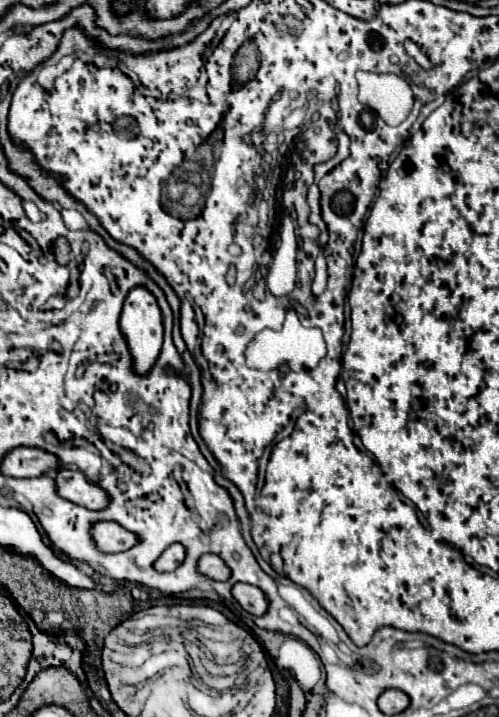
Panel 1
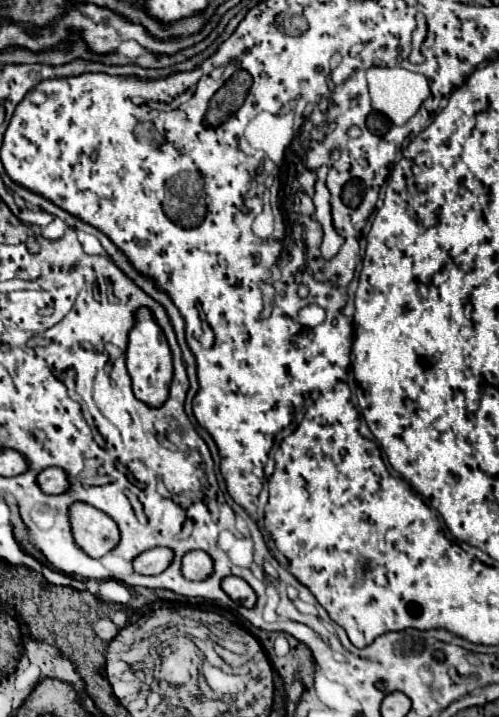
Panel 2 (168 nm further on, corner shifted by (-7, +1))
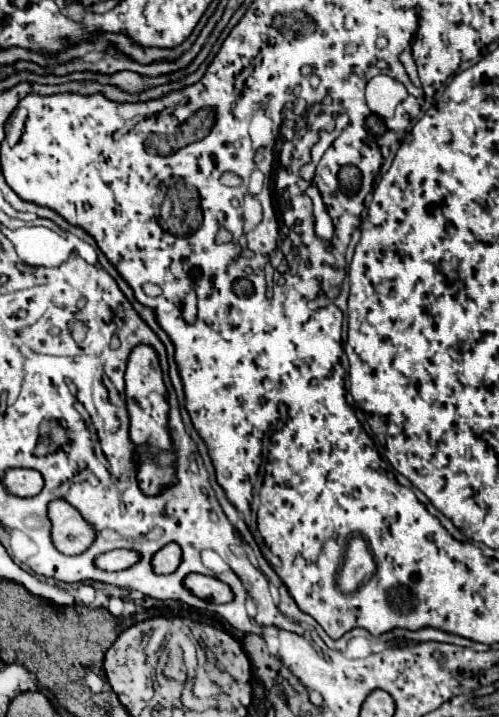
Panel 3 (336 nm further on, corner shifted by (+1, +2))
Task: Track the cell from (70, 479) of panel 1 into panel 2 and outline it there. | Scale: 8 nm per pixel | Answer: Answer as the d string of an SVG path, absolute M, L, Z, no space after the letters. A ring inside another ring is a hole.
M48 467L48 469L40 471L36 477L36 483L40 485L40 489L44 493L50 493L50 495L58 495L68 489L68 477L58 467Z

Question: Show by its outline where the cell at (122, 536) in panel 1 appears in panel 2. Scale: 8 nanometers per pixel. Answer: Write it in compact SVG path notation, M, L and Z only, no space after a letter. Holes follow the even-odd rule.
M72 503L68 517L72 537L88 557L100 559L120 541L118 525L106 513L88 503Z

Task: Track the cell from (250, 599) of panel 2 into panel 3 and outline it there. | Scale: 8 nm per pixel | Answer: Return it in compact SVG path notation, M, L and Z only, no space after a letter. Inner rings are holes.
M192 574L192 576L188 576L184 580L184 584L196 596L200 596L204 600L214 600L216 604L226 604L226 602L232 602L234 600L234 594L232 594L230 586L224 584L222 580L214 578L214 576Z

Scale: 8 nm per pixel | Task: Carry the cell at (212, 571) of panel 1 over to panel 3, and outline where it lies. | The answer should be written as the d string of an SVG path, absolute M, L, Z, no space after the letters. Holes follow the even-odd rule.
M166 544L152 560L156 574L172 574L182 564L182 548L178 544Z

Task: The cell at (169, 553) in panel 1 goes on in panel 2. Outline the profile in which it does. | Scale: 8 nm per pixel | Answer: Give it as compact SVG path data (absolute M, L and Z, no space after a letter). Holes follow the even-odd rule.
M154 547L154 549L148 549L148 551L140 553L138 557L134 557L132 567L136 573L142 573L142 575L158 575L170 565L170 561L172 561L170 549Z

